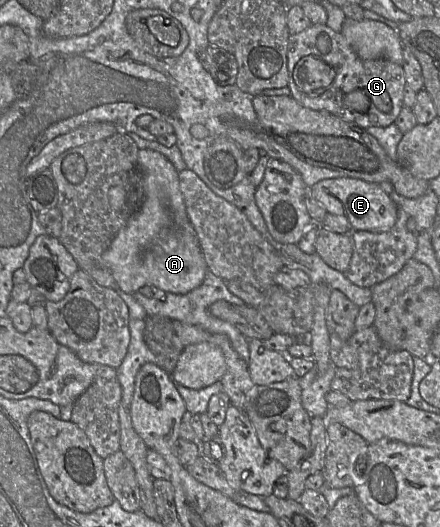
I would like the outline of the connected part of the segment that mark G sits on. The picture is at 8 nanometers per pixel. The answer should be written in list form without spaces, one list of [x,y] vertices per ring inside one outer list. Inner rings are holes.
[[[311,24],[297,34],[290,34],[287,66],[287,87],[294,100],[306,108],[327,111],[365,130],[369,127],[387,127],[393,124],[403,107],[406,86],[403,67],[386,59],[362,60],[353,51],[344,35],[341,32],[335,32],[326,24]],[[307,55],[321,59],[335,71],[335,78],[331,85],[315,97],[301,92],[291,79],[296,63]]]

